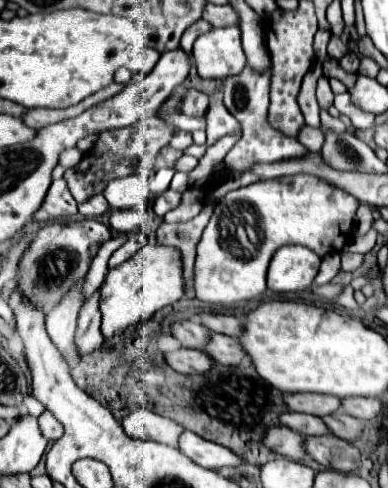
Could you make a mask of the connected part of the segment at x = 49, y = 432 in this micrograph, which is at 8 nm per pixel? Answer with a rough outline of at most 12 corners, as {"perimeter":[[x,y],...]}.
{"perimeter":[[50,411],[42,413],[38,423],[48,443],[64,435],[62,425]]}

